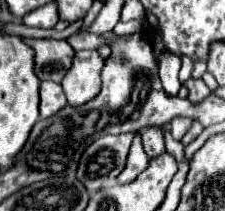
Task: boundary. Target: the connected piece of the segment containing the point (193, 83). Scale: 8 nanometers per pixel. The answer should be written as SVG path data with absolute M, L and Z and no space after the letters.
M189 78L189 80L185 82L185 86L187 86L187 90L189 90L189 100L195 102L195 104L203 102L203 100L209 96L209 88L205 86L203 80L193 80L193 78Z

